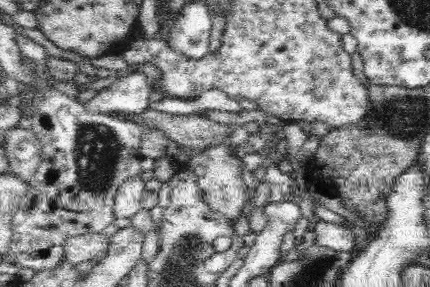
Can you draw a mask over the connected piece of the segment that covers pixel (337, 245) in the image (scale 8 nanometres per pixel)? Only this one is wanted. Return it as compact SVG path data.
M316 219L312 224L313 233L317 246L323 246L332 250L346 251L355 254L358 245L355 243L355 236L351 230L333 222Z

